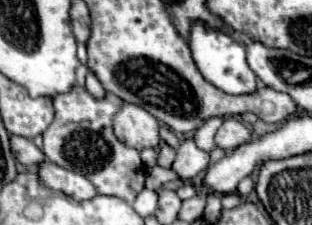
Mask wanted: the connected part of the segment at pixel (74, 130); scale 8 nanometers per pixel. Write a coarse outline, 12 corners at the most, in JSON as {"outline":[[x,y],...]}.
{"outline":[[86,88],[56,96],[50,162],[132,204],[146,172],[112,132],[124,102]]}

